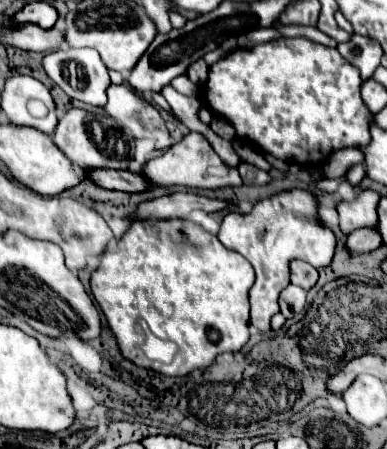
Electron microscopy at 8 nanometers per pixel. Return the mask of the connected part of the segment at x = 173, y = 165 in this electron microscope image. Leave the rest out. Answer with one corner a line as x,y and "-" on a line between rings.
188,133
180,143
172,145
164,155
148,161
142,171
154,179
154,187
166,187
166,185
184,185
184,187
198,187
198,189
218,189
228,185
242,185
242,179
238,175
236,167
228,167
218,159
210,143
198,133

